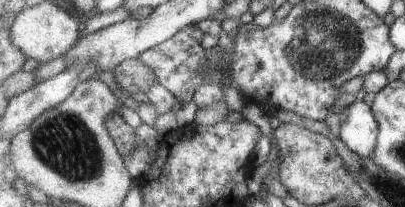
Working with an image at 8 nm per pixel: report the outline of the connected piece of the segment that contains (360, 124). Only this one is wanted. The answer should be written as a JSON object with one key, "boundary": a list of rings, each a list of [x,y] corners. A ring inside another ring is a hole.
{"boundary":[[[355,100],[341,115],[340,139],[361,158],[370,157],[378,142],[378,120],[363,100]]]}

